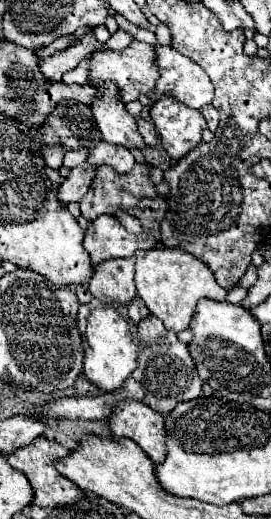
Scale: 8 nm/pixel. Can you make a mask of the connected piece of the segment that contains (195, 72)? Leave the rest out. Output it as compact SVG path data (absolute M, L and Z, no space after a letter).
M156 47L156 65L160 71L160 77L148 95L148 99L158 101L160 97L168 95L178 99L180 103L200 109L208 105L214 97L212 81L206 77L204 69L194 63L192 59L184 57L172 47Z

